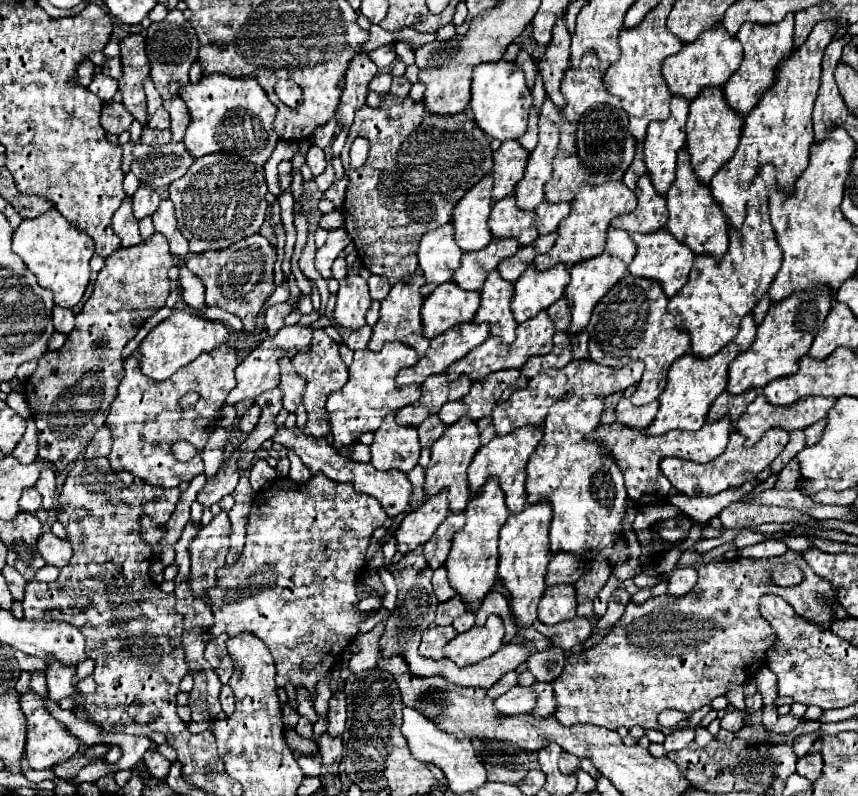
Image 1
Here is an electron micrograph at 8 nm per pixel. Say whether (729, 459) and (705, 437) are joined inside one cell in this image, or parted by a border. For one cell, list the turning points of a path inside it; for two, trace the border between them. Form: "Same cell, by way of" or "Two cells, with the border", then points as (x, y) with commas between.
Two cells, with the border (673, 487), (660, 468), (661, 459), (673, 456), (684, 460), (697, 461), (700, 464), (707, 464), (720, 456), (727, 448), (733, 429)

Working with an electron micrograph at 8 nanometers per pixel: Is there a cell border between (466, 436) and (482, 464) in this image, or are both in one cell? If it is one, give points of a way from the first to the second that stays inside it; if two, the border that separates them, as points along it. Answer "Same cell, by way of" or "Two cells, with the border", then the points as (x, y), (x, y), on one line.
Two cells, with the border (472, 494), (469, 487), (467, 471), (469, 465), (472, 463), (472, 460), (474, 459), (474, 456), (476, 455), (476, 452), (481, 448), (481, 445)

